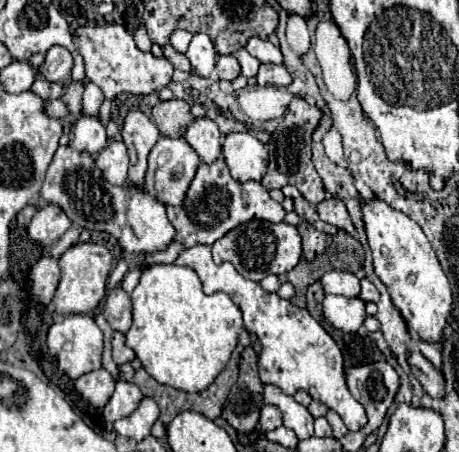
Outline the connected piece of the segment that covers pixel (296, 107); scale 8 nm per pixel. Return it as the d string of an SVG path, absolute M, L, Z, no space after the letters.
M294 97L290 101L284 121L272 133L270 143L266 143L266 149L270 151L268 173L262 179L262 185L266 189L282 189L284 185L296 185L300 189L300 193L312 205L318 205L320 201L324 201L324 197L326 197L324 183L312 165L312 133L316 131L320 117L322 117L322 111L316 105L310 105L306 99Z

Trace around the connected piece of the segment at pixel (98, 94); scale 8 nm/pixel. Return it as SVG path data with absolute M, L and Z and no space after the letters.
M88 83L82 95L82 113L88 117L96 117L98 119L98 109L104 101L104 93L100 91L100 87L96 87L94 83Z

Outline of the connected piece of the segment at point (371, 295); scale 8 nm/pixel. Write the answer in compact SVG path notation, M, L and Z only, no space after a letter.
M366 277L362 279L362 291L360 291L360 299L362 299L362 301L374 301L374 303L380 299L378 289L376 289L376 287L374 287L374 285L372 285L372 283L366 279Z

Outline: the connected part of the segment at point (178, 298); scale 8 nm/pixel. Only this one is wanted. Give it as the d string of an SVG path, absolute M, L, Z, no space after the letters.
M154 265L142 271L132 291L134 323L126 333L126 345L134 349L146 373L158 383L196 393L206 389L228 363L238 335L244 329L242 313L226 293L206 295L198 275L190 267Z

